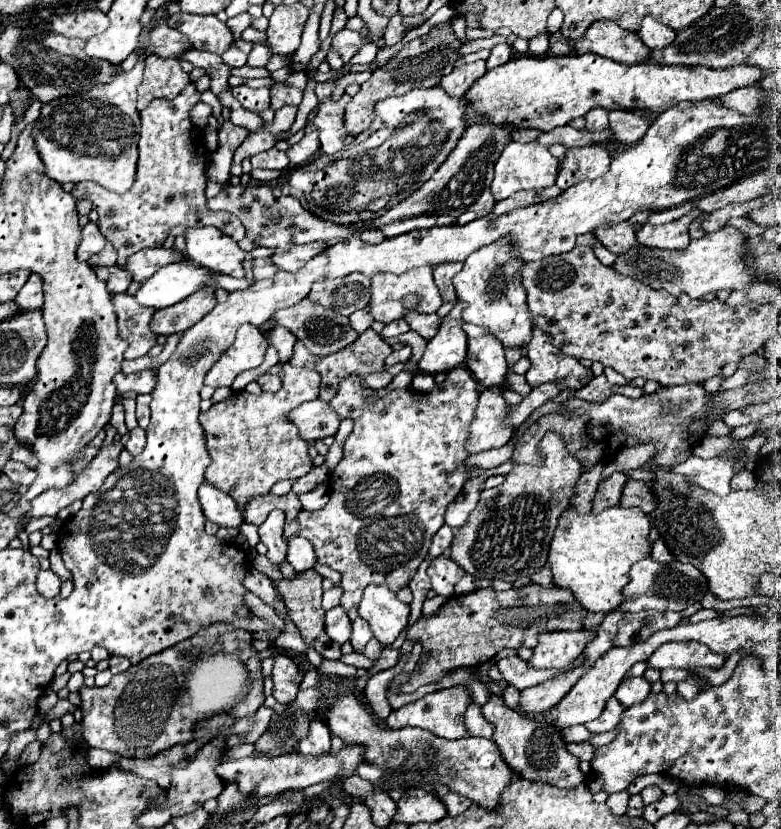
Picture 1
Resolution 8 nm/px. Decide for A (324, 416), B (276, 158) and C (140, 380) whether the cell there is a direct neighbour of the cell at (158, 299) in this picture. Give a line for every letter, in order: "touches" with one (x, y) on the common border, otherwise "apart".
A: apart
B: apart
C: apart

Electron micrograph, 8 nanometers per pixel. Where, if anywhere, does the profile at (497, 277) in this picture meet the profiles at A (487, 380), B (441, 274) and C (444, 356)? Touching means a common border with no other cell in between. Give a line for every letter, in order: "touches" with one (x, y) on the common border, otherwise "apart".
A: touches (488, 332)
B: touches (452, 282)
C: touches (464, 310)

